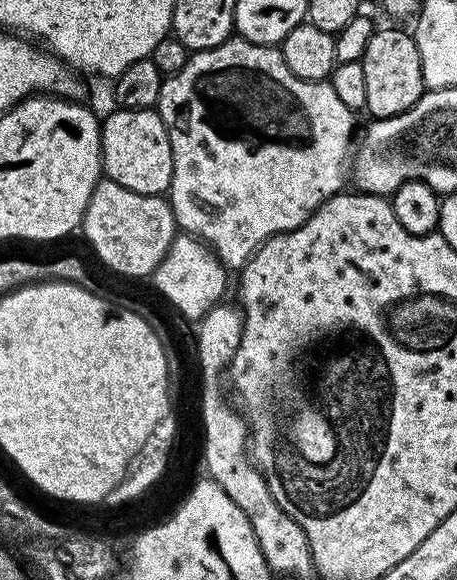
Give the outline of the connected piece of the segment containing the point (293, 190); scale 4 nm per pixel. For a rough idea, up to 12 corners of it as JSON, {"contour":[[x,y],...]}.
{"contour":[[274,45],[165,76],[177,226],[239,271],[350,177],[354,111]]}

